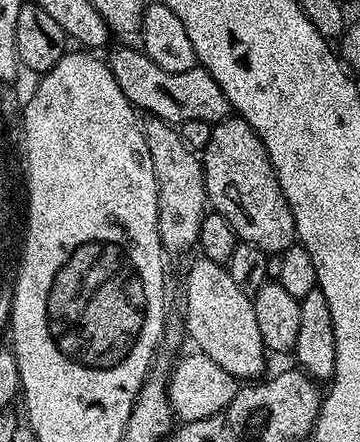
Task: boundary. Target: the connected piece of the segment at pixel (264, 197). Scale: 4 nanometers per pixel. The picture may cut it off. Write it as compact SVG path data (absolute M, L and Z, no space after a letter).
M229 116L213 125L210 144L202 151L204 183L211 209L226 216L237 239L276 256L297 241L294 216L276 179L270 156L262 140L245 118Z

